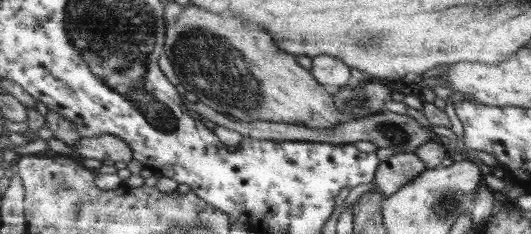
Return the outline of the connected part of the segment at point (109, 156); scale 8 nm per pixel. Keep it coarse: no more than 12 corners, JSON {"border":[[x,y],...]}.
{"border":[[112,134],[78,139],[78,156],[106,163],[132,160],[130,146]]}

